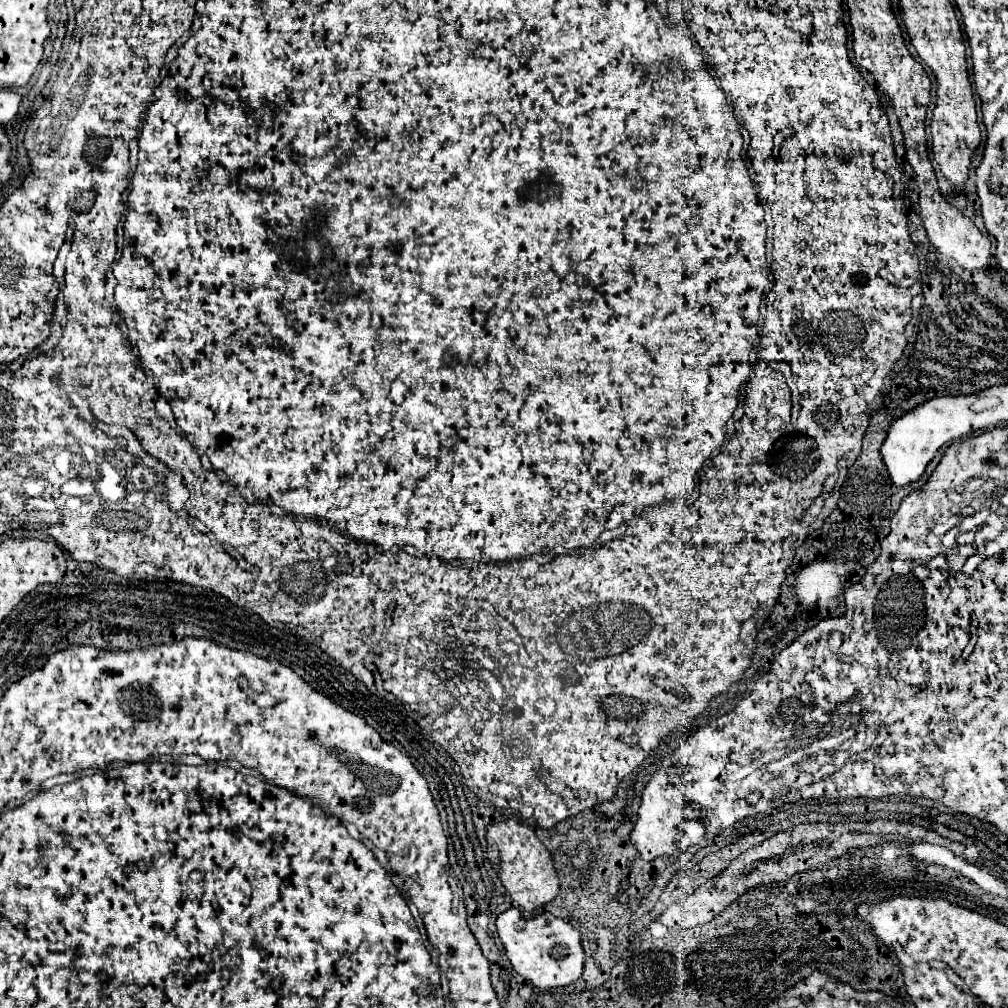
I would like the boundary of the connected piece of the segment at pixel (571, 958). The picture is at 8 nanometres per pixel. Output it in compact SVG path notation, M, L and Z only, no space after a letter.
M510 908L496 918L496 928L514 970L534 986L542 990L560 988L580 978L584 966L580 932L572 924L564 922L562 918L556 918L550 912L524 918L518 908Z

